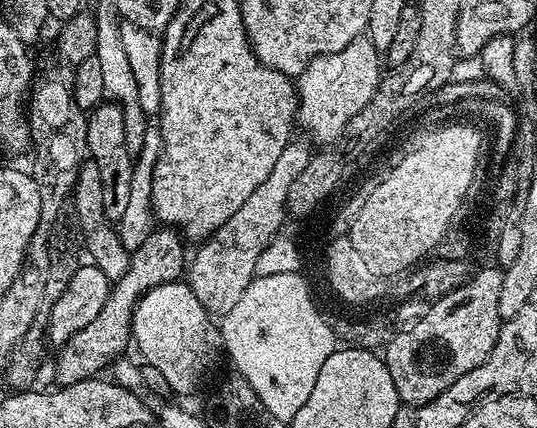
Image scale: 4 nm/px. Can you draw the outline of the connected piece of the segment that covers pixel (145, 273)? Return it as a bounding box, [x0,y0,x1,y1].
[57,225,186,387]

